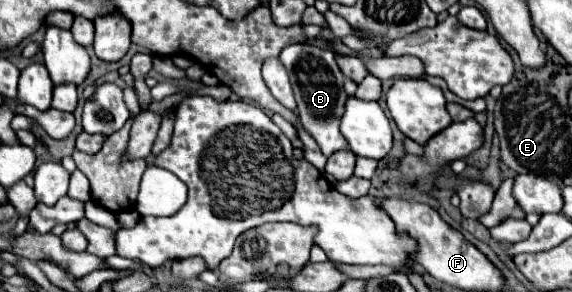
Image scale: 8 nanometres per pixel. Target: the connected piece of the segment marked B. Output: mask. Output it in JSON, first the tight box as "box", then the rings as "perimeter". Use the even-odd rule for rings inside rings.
{"box":[279,44,347,156],"perimeter":[[[291,44],[291,46],[281,50],[279,60],[283,62],[283,66],[289,72],[291,86],[293,86],[295,100],[297,100],[299,118],[301,118],[305,130],[321,146],[321,152],[325,156],[329,156],[337,150],[345,150],[347,142],[339,132],[339,120],[341,120],[343,106],[345,106],[345,100],[347,100],[347,94],[343,90],[345,76],[335,62],[333,50],[319,48],[319,46],[313,46],[313,44]]]}

